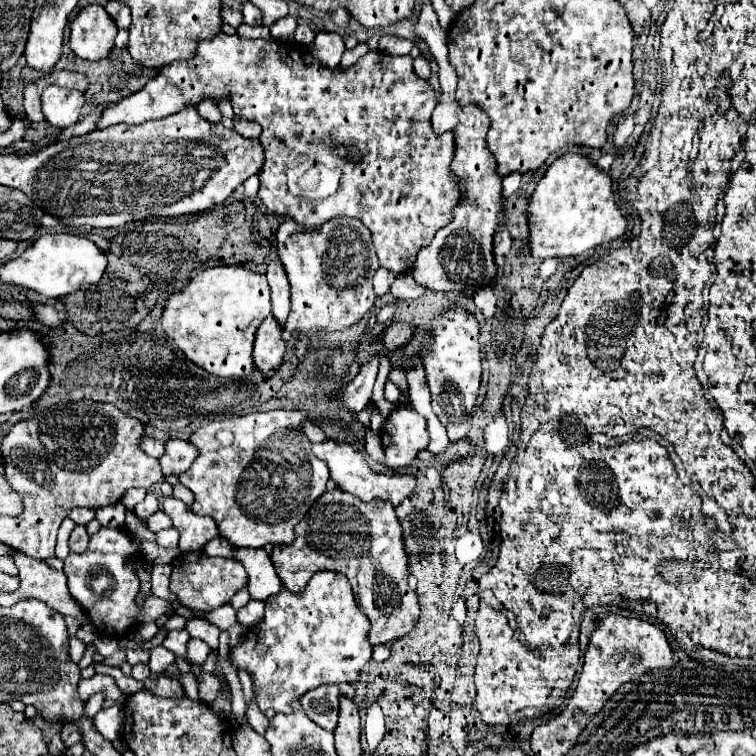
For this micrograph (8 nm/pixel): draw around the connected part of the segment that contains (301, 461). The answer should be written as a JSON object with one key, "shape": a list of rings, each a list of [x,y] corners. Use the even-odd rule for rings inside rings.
{"shape":[[[267,411],[243,417],[213,421],[199,427],[191,435],[191,443],[199,449],[199,457],[191,469],[179,477],[195,495],[193,513],[215,519],[221,537],[233,547],[265,547],[267,543],[287,545],[295,541],[295,525],[305,517],[307,509],[325,493],[329,481],[327,465],[311,451],[311,441],[301,435],[301,423],[309,419],[305,411]]]}

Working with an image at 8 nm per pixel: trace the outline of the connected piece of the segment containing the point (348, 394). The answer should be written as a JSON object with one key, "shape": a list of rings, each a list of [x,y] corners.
{"shape":[[[371,357],[367,363],[361,365],[361,373],[343,391],[333,395],[331,401],[339,401],[345,411],[363,411],[363,407],[371,401],[377,367],[379,367],[377,357]]]}

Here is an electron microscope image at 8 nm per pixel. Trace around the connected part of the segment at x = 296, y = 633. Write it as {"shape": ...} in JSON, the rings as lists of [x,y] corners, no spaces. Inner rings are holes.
{"shape":[[[319,571],[311,577],[307,587],[301,593],[291,593],[281,587],[277,595],[271,595],[265,601],[265,617],[259,625],[249,627],[243,641],[229,649],[229,663],[233,669],[243,669],[253,681],[255,701],[261,711],[275,709],[281,713],[291,713],[291,701],[301,699],[307,691],[327,685],[327,683],[353,683],[363,673],[363,667],[371,661],[371,643],[367,641],[371,625],[369,619],[357,607],[351,585],[343,573],[337,571]]]}

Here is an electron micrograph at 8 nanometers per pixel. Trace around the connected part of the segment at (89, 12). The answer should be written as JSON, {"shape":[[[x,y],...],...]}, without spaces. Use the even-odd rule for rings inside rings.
{"shape":[[[87,5],[83,7],[71,23],[71,51],[87,61],[105,59],[117,35],[115,21],[107,15],[101,5]]]}

